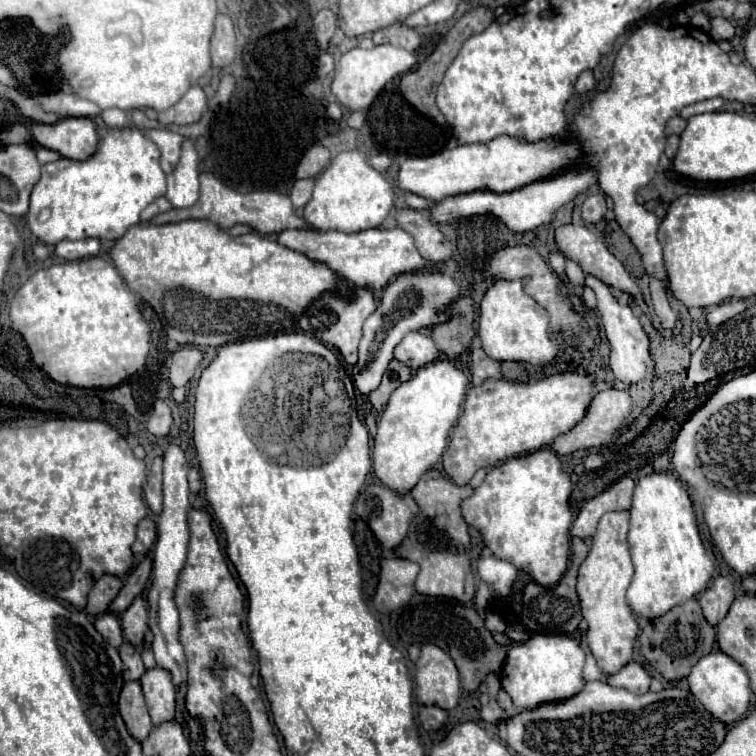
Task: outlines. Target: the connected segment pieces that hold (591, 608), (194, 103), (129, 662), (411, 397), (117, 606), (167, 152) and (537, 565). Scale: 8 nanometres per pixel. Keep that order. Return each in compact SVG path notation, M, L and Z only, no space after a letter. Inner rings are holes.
M626 511L620 513L606 513L600 523L598 531L592 537L592 547L584 563L578 571L578 597L580 609L584 619L588 621L588 647L604 675L614 675L620 671L634 653L634 643L638 639L640 625L636 623L636 615L626 601L626 589L632 579L632 559L626 543L628 535L628 519Z
M194 85L188 89L188 93L168 111L164 113L158 113L158 121L162 125L170 125L170 123L176 123L176 125L192 125L196 123L202 113L208 109L206 105L206 95L202 91L200 85Z
M122 643L118 651L120 651L122 663L124 663L124 679L126 681L138 681L142 677L142 673L146 671L142 665L140 651L136 647L132 647L130 643Z
M444 359L418 369L390 395L378 421L378 433L372 447L374 473L390 491L396 491L396 495L410 493L420 477L438 463L448 445L450 429L458 421L466 387L466 371L454 361Z
M144 559L126 579L124 587L120 589L118 597L112 601L110 605L110 611L112 613L122 613L128 609L128 605L134 601L136 595L142 593L142 589L146 587L148 579L150 579L150 571L152 571L152 561L150 559Z
M148 129L144 131L160 149L160 165L166 173L176 165L176 159L180 159L180 143L184 143L184 137L166 129Z
M544 447L528 455L512 457L502 465L488 469L482 485L476 487L474 493L460 503L460 507L464 521L478 529L484 545L496 559L512 563L518 571L528 573L532 579L536 579L534 583L542 587L554 587L568 569L570 559L570 527L574 521L570 493L570 475L562 471L558 455ZM526 517L532 517L532 521L516 521ZM512 533L526 533L528 537L522 539L522 545L512 547Z

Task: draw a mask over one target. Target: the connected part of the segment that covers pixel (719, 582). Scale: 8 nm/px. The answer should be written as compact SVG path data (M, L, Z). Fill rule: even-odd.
M714 577L712 585L698 597L704 617L714 627L726 617L732 601L734 601L734 585L726 577Z

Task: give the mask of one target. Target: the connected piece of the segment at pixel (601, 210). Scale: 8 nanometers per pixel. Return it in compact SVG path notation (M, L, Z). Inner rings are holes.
M590 195L586 197L584 205L582 205L582 219L586 223L598 223L604 219L604 213L606 213L606 199L604 195Z

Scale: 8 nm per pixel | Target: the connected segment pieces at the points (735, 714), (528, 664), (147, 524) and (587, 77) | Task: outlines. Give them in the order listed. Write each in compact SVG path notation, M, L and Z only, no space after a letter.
M714 651L704 655L704 659L700 659L700 663L696 663L696 667L692 667L690 675L688 675L688 683L690 683L690 691L696 695L696 699L700 699L700 703L720 721L724 723L734 723L738 719L744 717L744 713L748 711L750 705L750 679L746 669L736 663L730 655L722 653L722 651Z
M492 633L494 641L508 645L508 659L502 667L500 681L502 687L510 693L518 711L534 709L542 701L558 701L576 695L584 687L582 667L584 651L568 635L530 635L526 643L512 641L504 633Z
M150 517L142 519L140 525L138 525L138 533L136 533L136 543L132 545L132 551L134 553L140 553L140 555L146 555L156 543L156 525Z
M588 69L588 71L582 71L582 75L578 77L576 91L584 93L584 91L590 91L590 89L594 89L594 77L592 77L592 71Z

